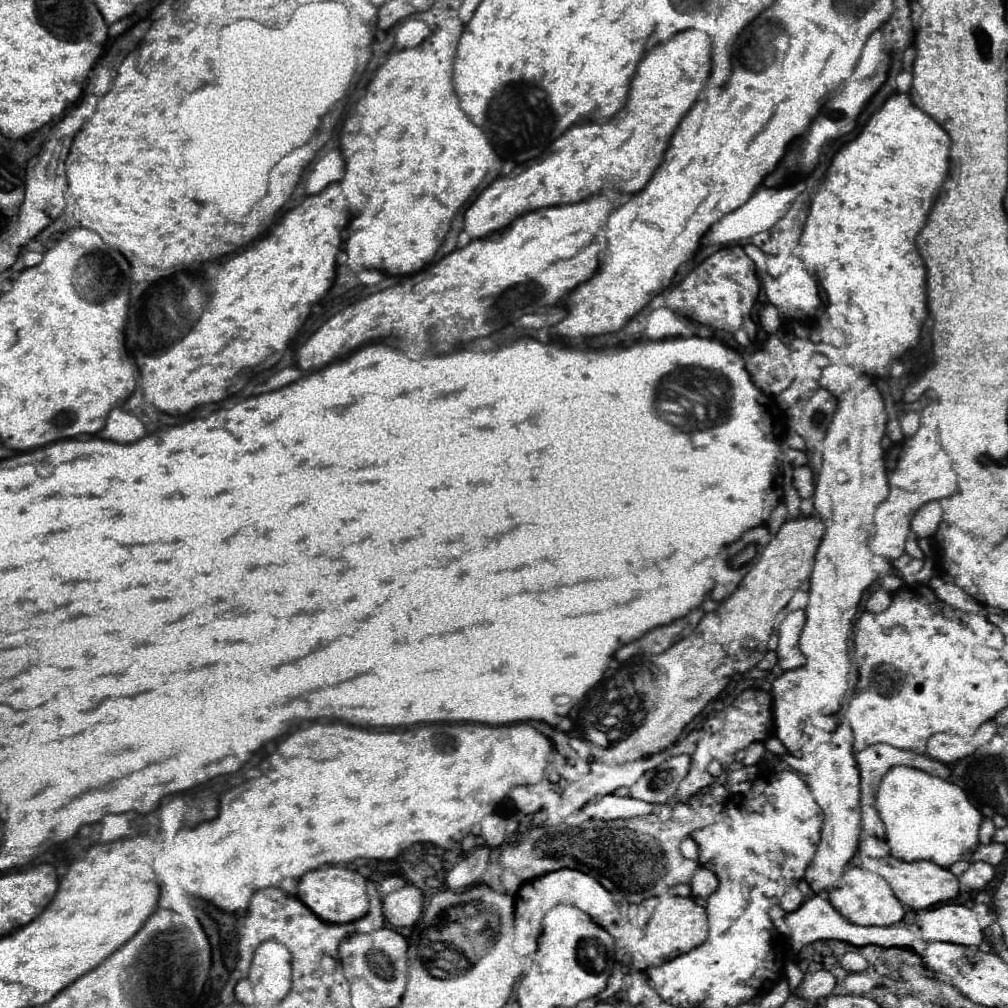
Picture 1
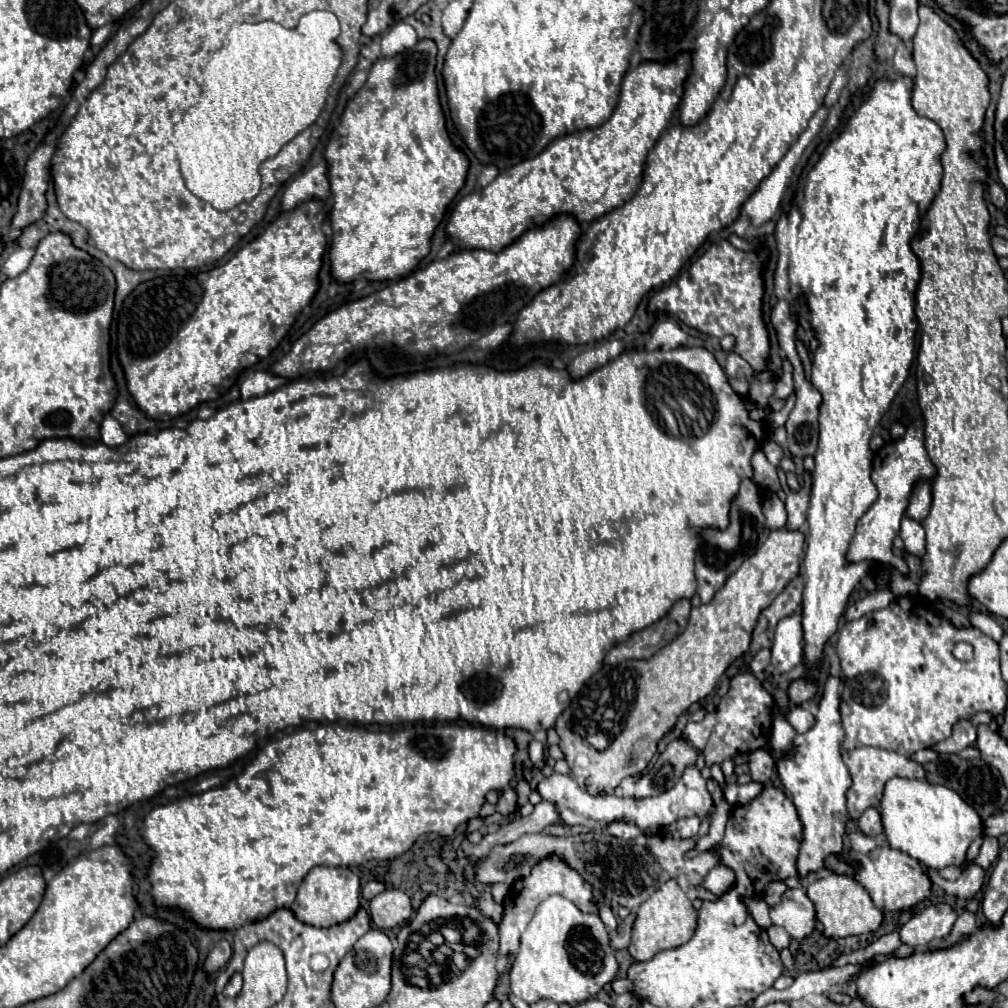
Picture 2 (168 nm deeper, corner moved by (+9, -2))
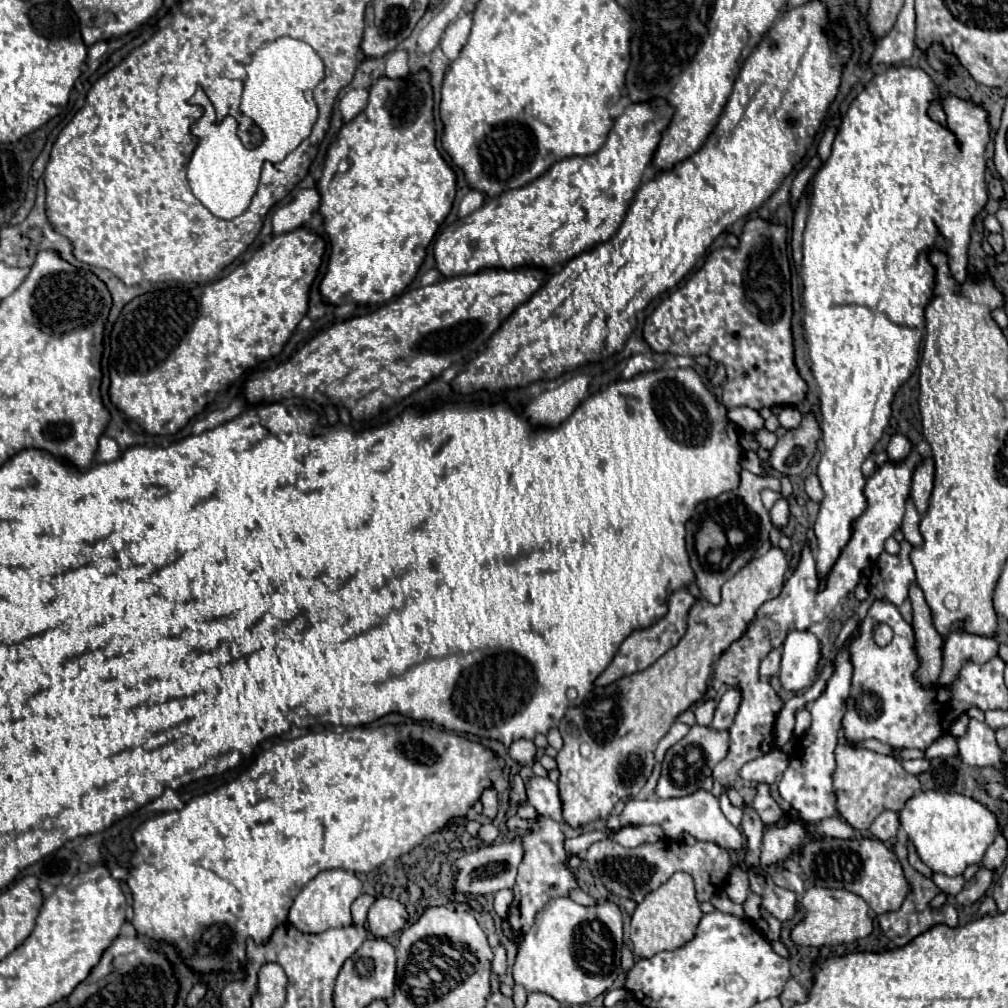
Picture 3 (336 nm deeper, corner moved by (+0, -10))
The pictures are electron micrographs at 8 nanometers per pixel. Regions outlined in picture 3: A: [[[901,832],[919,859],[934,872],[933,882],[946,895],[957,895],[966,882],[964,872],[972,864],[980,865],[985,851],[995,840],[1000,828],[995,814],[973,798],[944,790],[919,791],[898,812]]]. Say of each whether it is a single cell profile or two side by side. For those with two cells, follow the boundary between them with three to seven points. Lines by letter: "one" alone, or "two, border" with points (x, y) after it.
A: two, border (934, 873), (939, 872), (952, 876), (963, 875)

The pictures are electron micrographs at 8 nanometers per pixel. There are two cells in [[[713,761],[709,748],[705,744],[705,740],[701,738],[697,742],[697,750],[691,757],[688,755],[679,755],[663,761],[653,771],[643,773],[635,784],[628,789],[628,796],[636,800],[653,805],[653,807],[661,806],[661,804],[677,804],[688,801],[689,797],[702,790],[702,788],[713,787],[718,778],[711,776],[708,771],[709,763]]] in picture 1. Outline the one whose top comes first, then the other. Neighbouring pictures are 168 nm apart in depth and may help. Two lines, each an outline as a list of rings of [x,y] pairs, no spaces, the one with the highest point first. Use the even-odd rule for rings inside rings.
[[[701,738],[697,742],[695,754],[690,757],[689,770],[681,780],[676,794],[670,800],[670,804],[684,803],[702,788],[711,788],[716,784],[718,778],[711,776],[708,771],[709,763],[712,761],[709,748],[707,748],[705,740]]]
[[[679,755],[663,761],[653,771],[643,773],[628,789],[628,796],[653,805],[670,804],[681,780],[689,770],[690,756]]]

